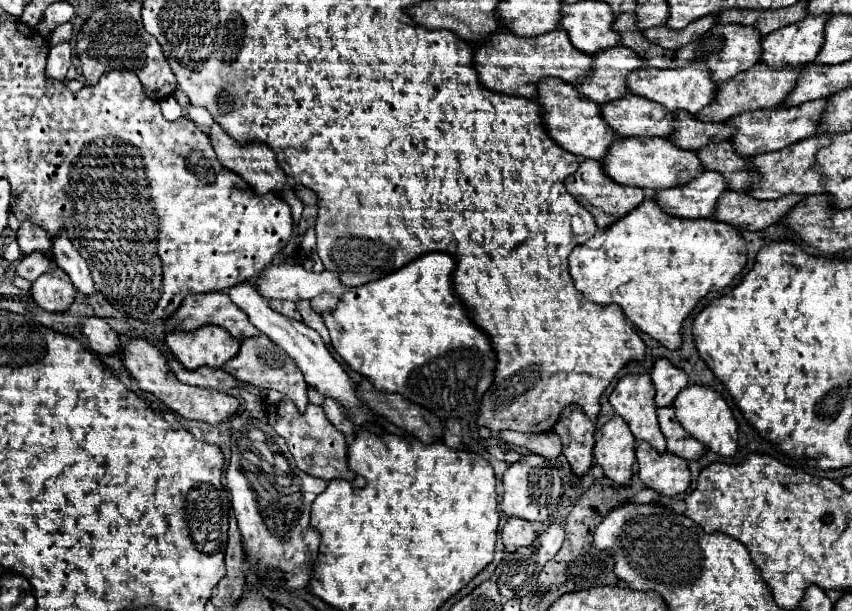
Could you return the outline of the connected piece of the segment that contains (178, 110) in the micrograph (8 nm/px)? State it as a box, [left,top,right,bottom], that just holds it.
[161,96,183,120]

